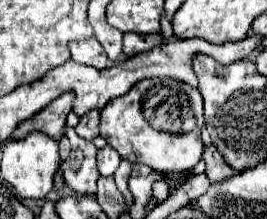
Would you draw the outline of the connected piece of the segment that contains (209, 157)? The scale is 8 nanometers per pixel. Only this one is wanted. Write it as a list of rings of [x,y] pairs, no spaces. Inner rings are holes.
[[[214,145],[204,147],[202,159],[206,163],[206,171],[204,173],[210,179],[210,183],[220,183],[220,181],[226,181],[228,177],[234,177],[236,175],[236,171],[224,161],[224,157],[216,151]]]

